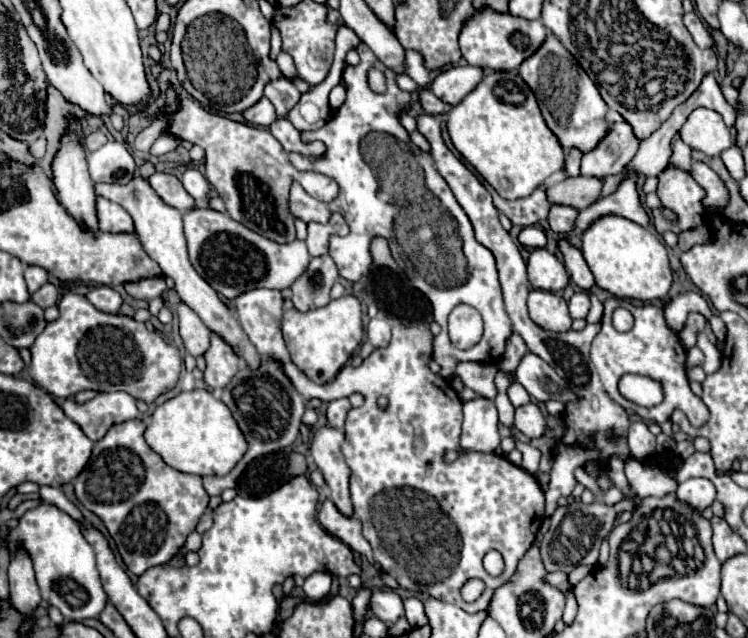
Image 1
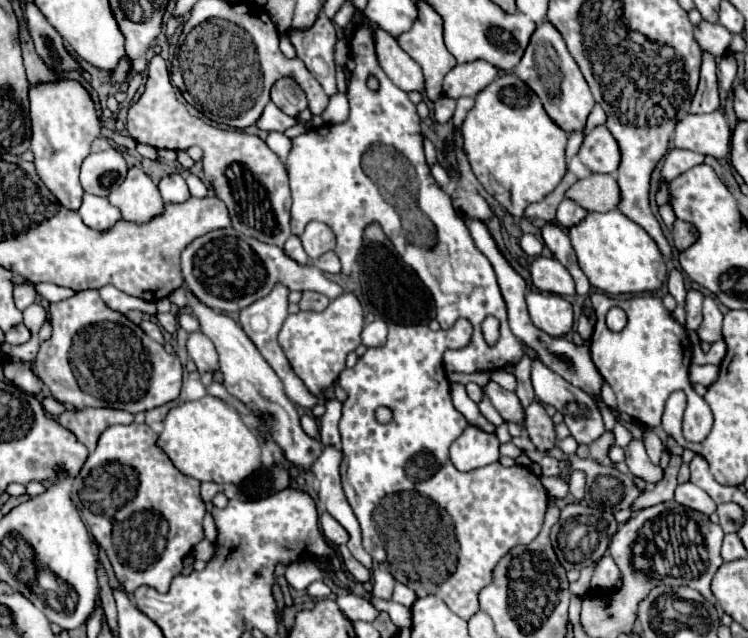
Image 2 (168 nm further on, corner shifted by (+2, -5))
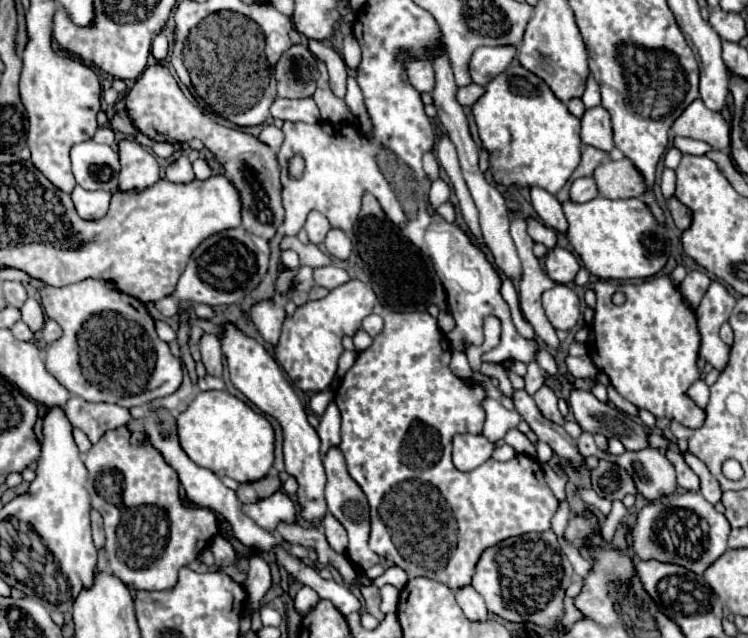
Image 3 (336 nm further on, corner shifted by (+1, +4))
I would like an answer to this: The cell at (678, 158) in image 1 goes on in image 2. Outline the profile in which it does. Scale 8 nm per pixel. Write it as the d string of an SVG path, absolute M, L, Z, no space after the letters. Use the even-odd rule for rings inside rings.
M674 148L664 158L664 166L662 166L662 172L660 172L660 182L668 182L670 184L680 174L684 174L686 170L690 170L690 168L702 164L702 162L704 162L704 156L698 154L698 152Z

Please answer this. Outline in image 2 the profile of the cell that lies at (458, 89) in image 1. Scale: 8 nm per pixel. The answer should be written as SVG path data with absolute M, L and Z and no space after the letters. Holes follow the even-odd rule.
M476 60L468 64L460 64L452 68L442 84L442 92L448 98L462 98L462 96L476 96L484 86L488 86L498 76L498 70L488 62Z

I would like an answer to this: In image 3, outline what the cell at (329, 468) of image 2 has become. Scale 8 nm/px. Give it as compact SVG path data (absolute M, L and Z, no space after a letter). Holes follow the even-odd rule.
M339 447L329 449L329 453L323 459L325 473L327 473L327 487L325 487L325 499L327 499L327 509L329 513L345 527L349 535L349 547L347 547L347 557L357 569L369 569L379 563L379 555L369 549L369 531L371 531L371 521L369 521L369 505L367 497L361 491L361 487L349 477L345 457Z

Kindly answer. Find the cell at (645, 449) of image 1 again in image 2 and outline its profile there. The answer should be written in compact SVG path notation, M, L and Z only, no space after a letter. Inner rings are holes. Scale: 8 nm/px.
M634 438L628 446L626 446L626 464L630 468L630 472L634 476L644 478L646 482L660 482L662 480L662 468L654 466L646 454L644 442Z

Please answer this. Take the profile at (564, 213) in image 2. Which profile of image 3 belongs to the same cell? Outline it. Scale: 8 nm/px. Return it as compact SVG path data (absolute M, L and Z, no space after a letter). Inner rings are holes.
M579 177L571 185L571 201L575 201L575 203L591 201L597 195L599 195L599 189L597 189L597 183L593 177Z

